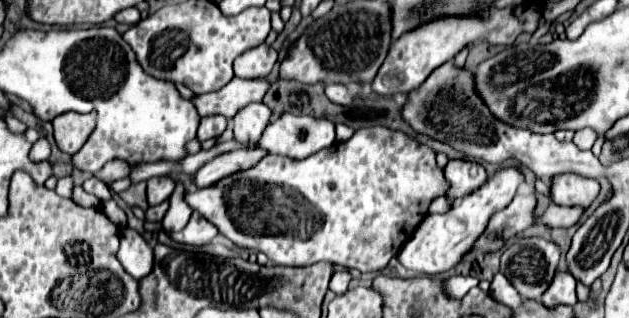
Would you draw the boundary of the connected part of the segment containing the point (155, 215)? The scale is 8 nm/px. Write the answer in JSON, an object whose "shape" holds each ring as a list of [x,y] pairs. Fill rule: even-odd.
{"shape":[[[165,200],[165,202],[159,204],[159,206],[151,206],[151,208],[147,210],[147,220],[151,220],[151,222],[161,222],[167,210],[169,210],[169,200]]]}

